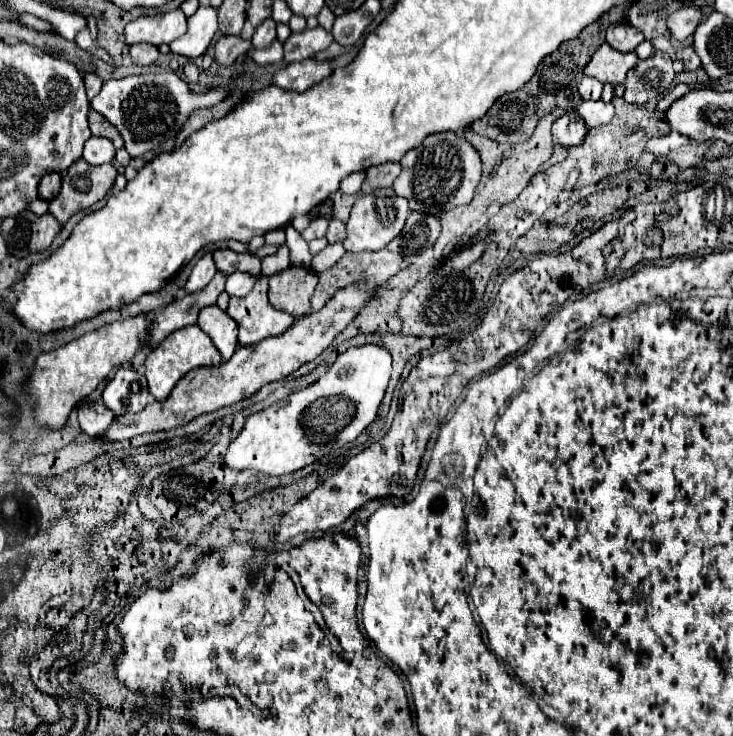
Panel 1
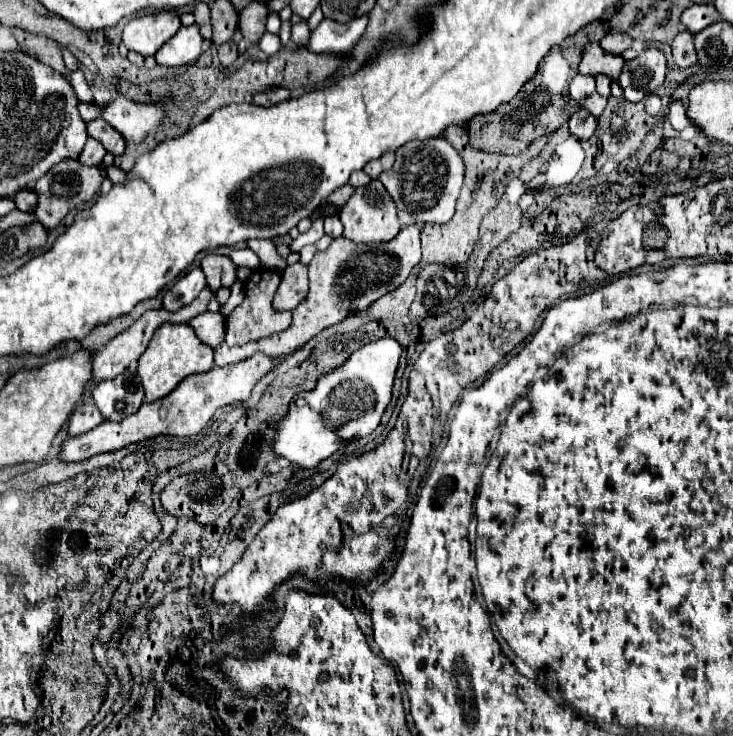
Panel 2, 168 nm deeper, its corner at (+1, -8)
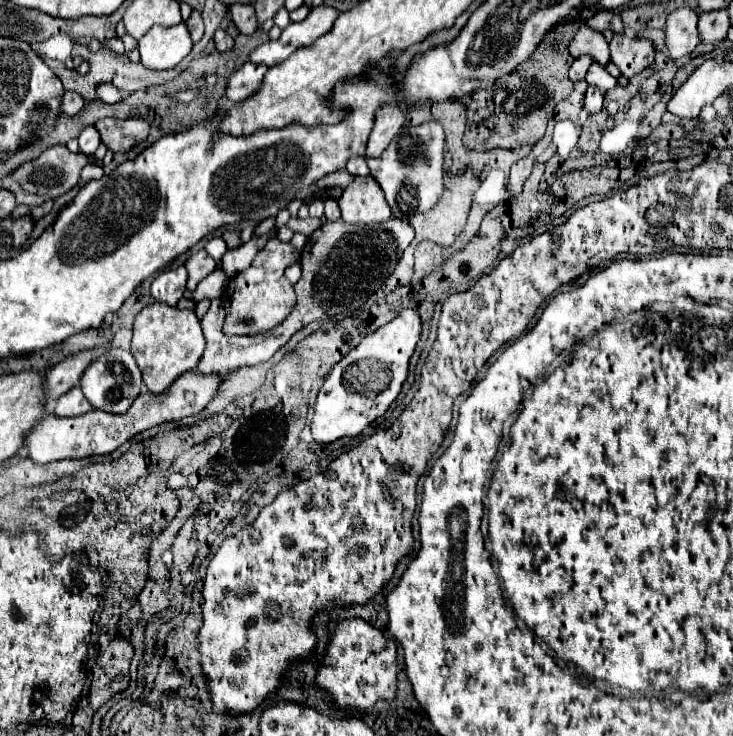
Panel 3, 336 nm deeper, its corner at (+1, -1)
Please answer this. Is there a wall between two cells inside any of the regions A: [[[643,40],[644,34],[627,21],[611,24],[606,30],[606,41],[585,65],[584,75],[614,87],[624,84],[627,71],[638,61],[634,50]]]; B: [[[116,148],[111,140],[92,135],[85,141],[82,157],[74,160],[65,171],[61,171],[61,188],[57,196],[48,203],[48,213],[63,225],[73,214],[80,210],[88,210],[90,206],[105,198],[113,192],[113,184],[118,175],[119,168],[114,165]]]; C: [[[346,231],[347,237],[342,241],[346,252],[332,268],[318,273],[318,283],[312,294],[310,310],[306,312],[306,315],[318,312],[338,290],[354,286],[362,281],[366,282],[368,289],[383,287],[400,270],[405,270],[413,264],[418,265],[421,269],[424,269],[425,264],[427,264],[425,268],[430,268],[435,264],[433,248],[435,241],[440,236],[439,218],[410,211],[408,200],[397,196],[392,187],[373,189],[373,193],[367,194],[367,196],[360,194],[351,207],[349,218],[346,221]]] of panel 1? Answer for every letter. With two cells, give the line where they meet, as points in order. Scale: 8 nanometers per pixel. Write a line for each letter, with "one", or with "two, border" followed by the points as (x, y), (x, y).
A: two, border (605, 42), (618, 51), (633, 51)
B: two, border (82, 157), (94, 164), (113, 163)
C: two, border (412, 212), (406, 218), (398, 234), (379, 249), (373, 251), (346, 251)

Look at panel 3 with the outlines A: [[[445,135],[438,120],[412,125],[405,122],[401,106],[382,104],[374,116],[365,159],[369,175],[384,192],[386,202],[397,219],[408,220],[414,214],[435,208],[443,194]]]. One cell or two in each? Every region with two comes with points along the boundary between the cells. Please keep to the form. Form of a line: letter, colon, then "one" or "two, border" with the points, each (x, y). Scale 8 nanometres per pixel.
A: two, border (405, 122), (378, 156), (365, 156)

